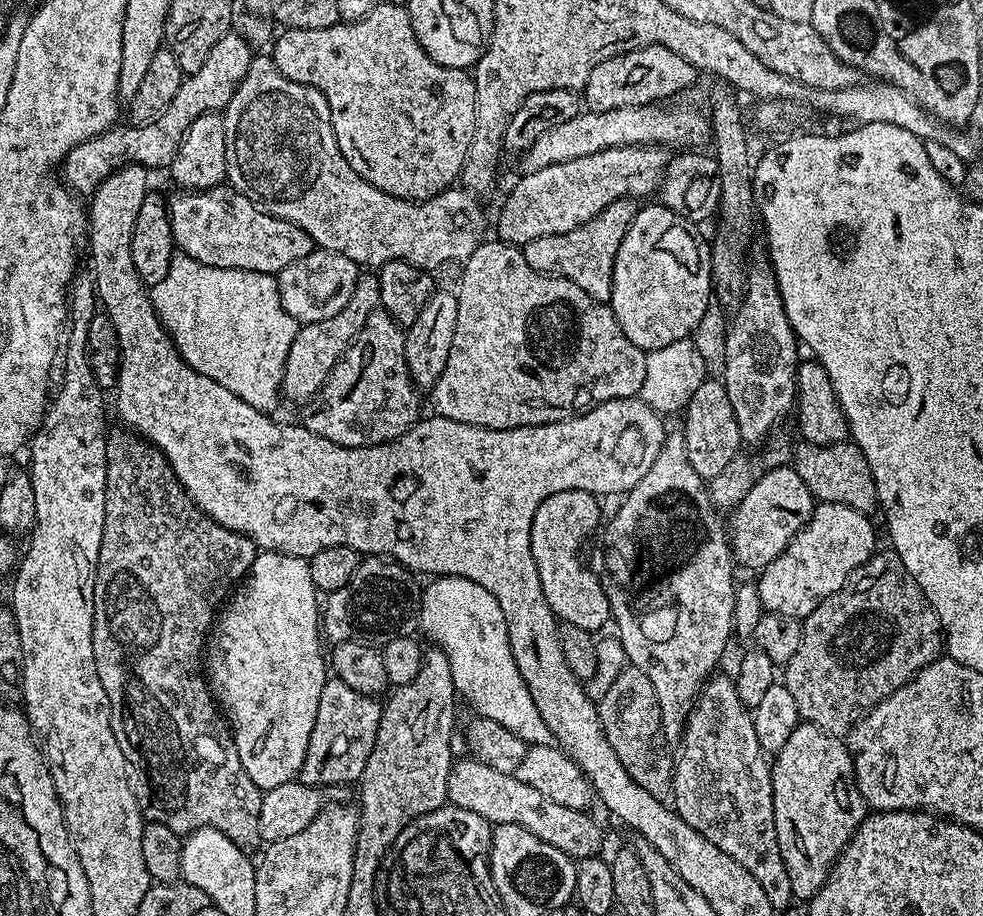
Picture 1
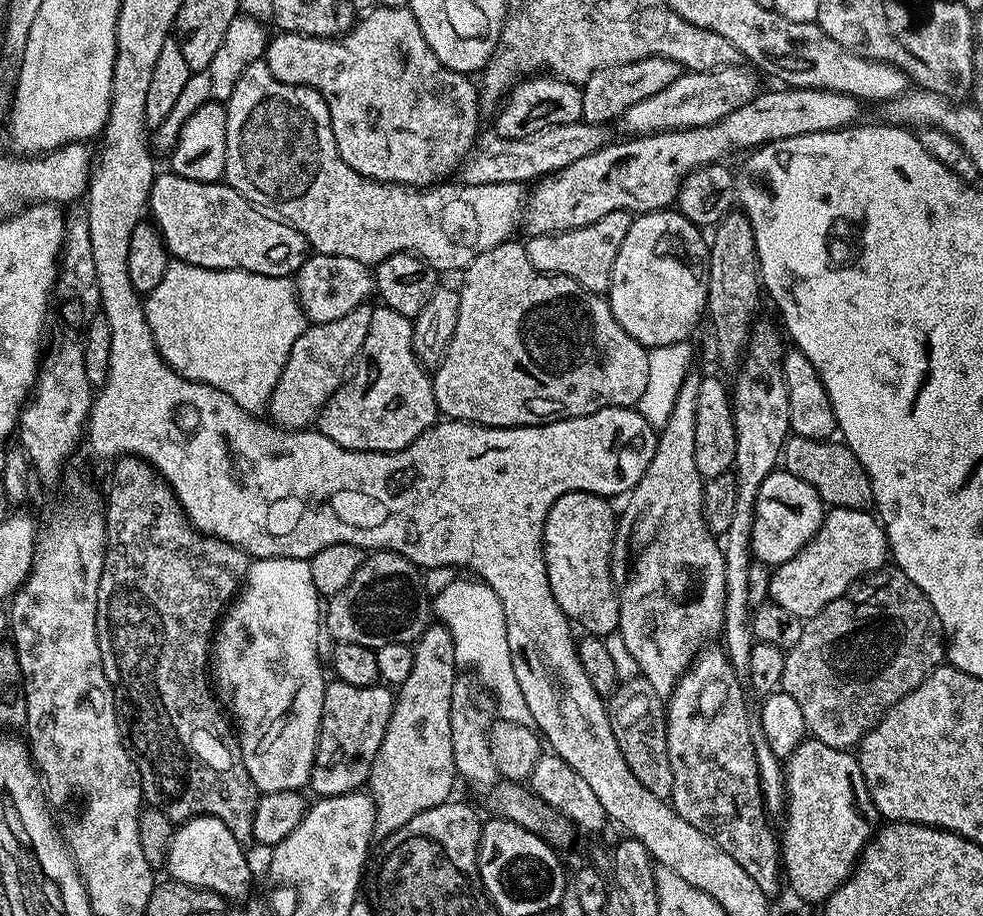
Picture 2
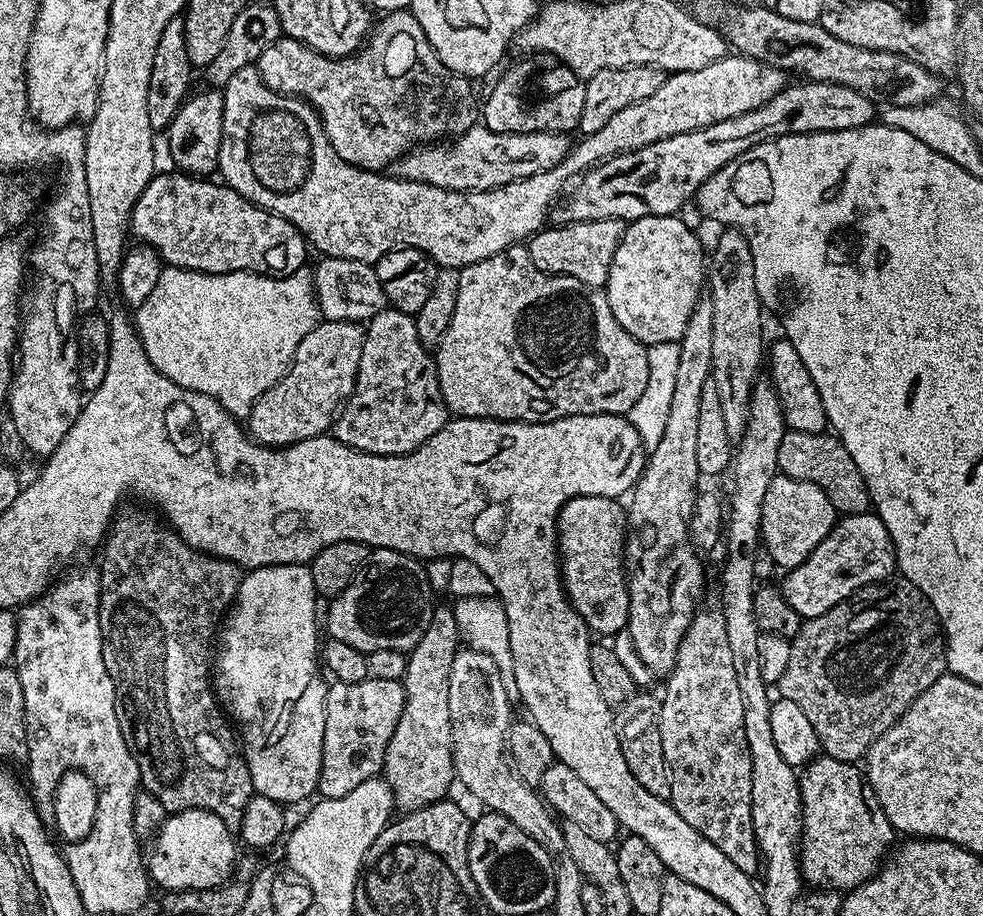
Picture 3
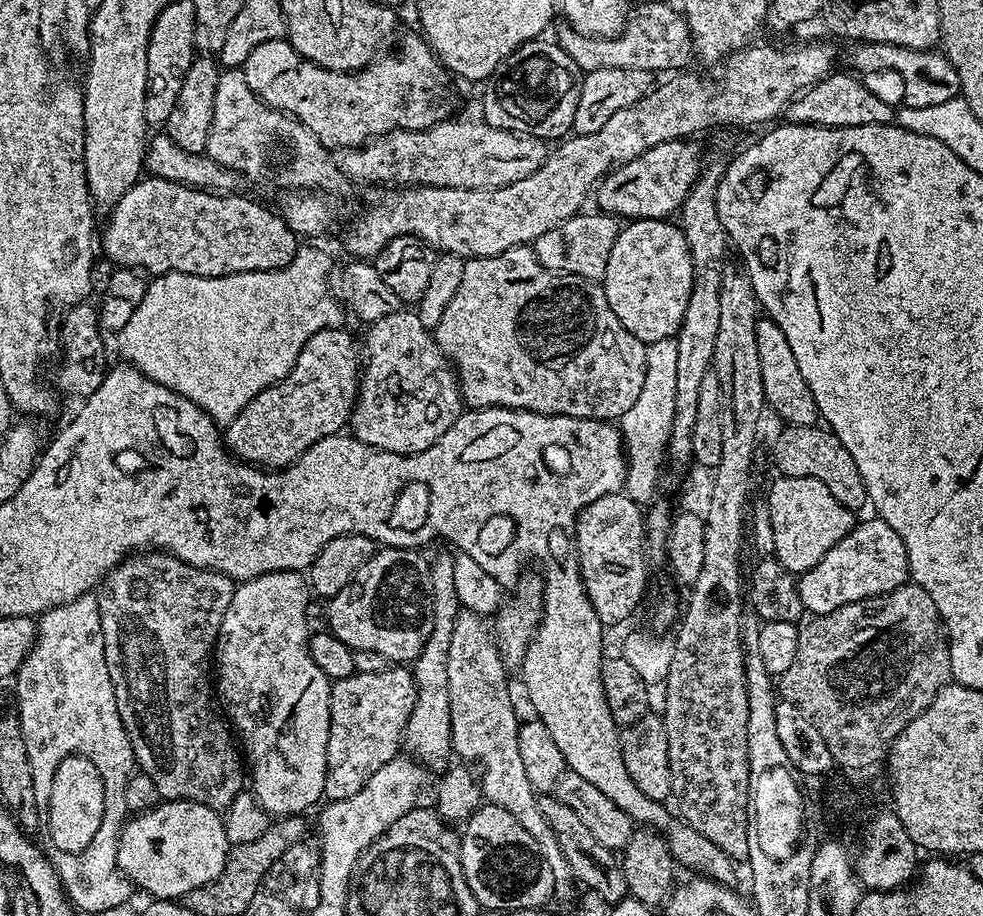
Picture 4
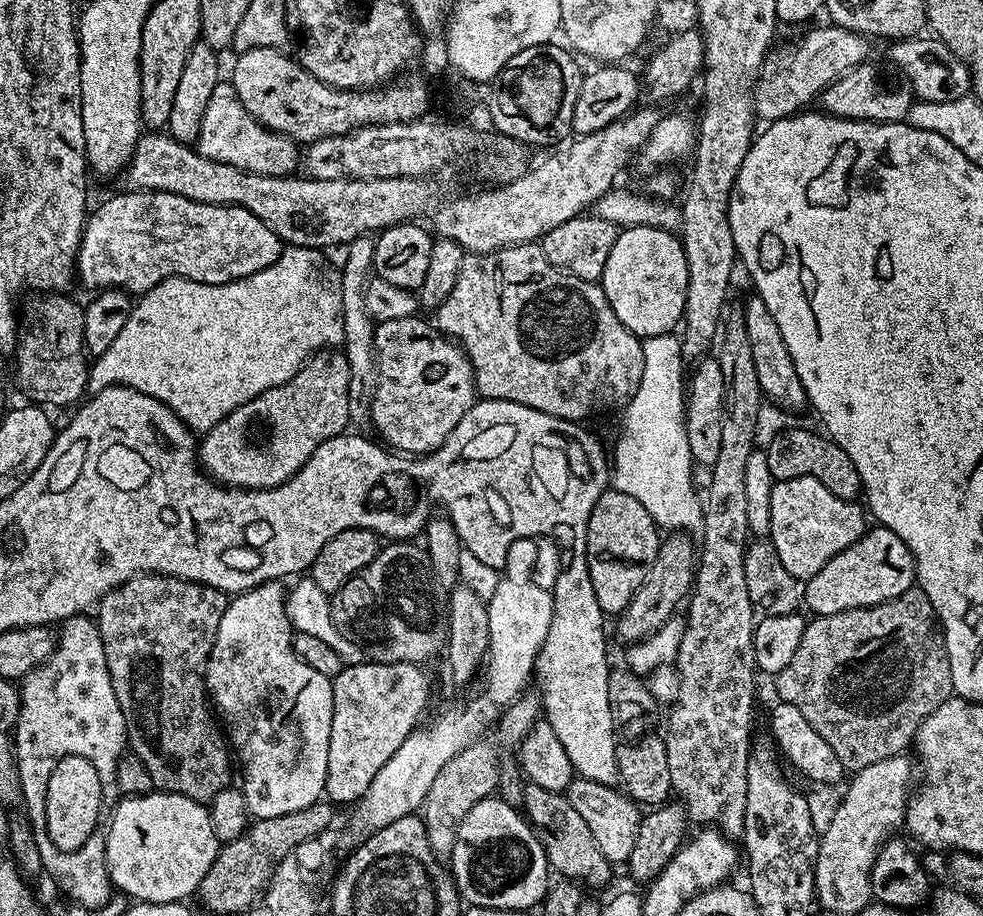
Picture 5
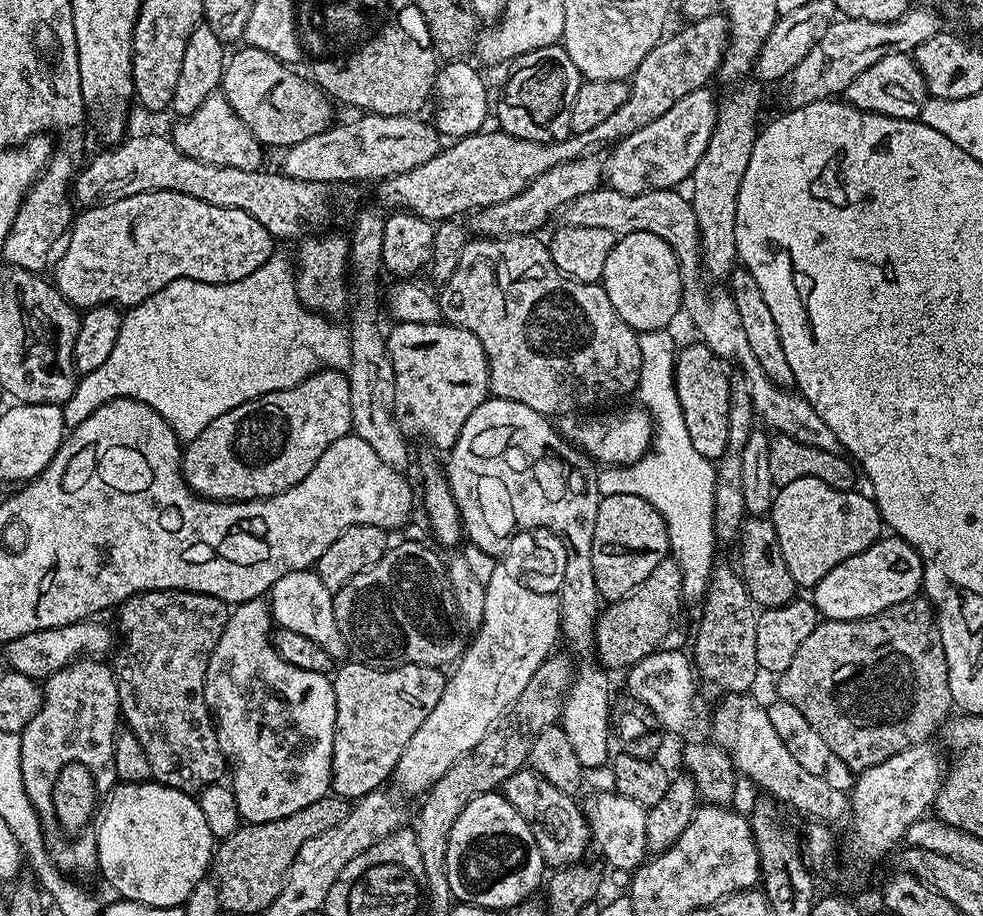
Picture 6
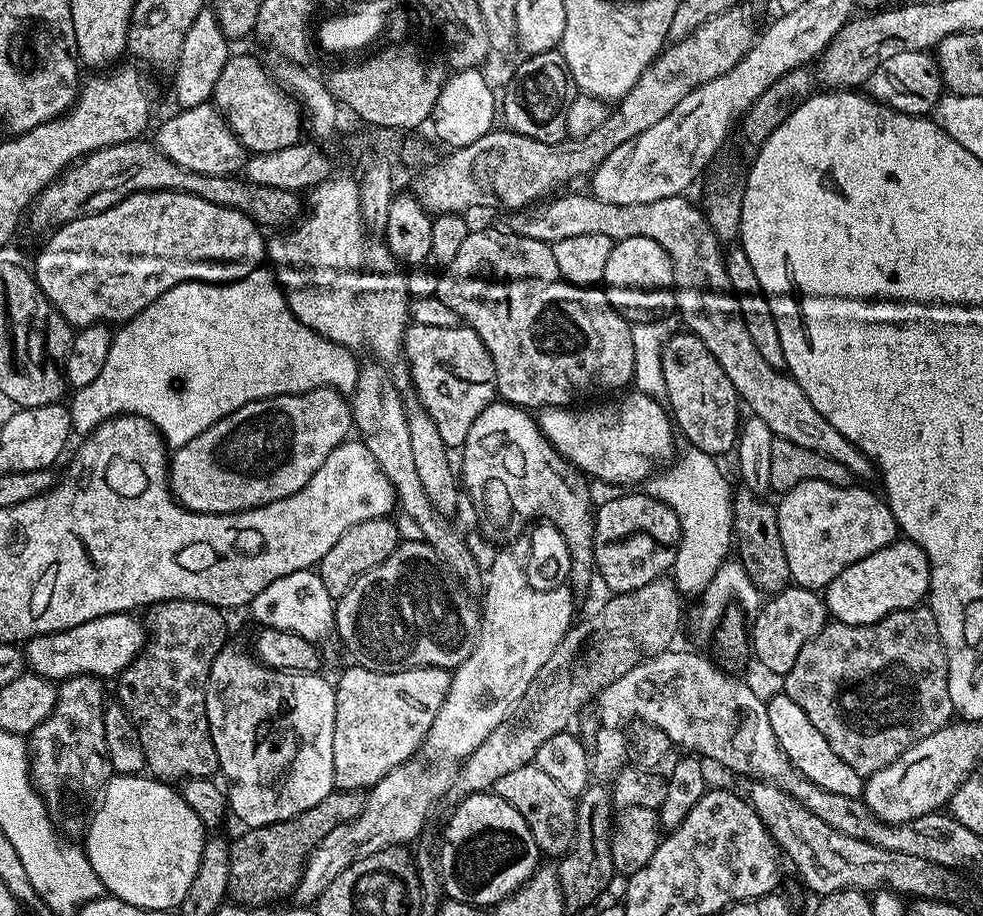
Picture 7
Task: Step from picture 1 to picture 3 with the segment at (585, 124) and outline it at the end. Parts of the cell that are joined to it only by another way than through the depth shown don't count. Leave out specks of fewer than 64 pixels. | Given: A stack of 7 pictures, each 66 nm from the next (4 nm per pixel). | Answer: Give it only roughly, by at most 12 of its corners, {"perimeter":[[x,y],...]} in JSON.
{"perimeter":[[467,128],[404,153],[395,175],[485,192],[554,170],[563,132]]}

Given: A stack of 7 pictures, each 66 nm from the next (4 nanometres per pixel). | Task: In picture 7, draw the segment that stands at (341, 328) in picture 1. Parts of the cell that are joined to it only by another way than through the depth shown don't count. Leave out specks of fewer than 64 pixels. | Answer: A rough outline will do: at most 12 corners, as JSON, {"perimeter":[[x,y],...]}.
{"perimeter":[[334,388],[234,410],[171,453],[190,511],[306,486],[353,428]]}

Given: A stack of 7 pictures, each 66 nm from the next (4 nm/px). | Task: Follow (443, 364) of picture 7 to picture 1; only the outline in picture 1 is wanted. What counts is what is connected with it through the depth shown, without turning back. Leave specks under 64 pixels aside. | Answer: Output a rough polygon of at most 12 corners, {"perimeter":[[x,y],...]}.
{"perimeter":[[374,309],[304,428],[343,448],[421,419],[405,329]]}

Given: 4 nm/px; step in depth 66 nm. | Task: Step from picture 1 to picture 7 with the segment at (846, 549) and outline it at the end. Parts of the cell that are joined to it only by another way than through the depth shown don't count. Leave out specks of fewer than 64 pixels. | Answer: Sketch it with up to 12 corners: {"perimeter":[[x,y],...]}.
{"perimeter":[[907,538],[846,566],[822,599],[873,624],[927,597],[927,552]]}

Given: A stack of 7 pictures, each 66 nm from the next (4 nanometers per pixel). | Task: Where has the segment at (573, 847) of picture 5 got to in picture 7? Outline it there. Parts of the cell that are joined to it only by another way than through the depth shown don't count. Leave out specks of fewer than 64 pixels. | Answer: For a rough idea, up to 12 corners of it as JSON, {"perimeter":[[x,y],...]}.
{"perimeter":[[535,762],[503,775],[545,857],[576,840],[577,801]]}

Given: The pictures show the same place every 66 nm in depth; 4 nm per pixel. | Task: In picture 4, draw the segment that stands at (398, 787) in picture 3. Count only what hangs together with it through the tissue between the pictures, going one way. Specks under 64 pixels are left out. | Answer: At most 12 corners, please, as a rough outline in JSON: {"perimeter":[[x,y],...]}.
{"perimeter":[[455,555],[431,557],[434,630],[411,665],[402,748],[443,773],[453,759],[446,658],[462,607]]}

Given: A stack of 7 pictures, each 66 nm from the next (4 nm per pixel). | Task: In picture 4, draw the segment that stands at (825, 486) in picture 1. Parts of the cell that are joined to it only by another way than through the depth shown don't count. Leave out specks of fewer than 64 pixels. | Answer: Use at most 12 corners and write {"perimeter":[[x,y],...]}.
{"perimeter":[[824,426],[781,427],[776,472],[818,478],[842,506],[868,504],[850,450]]}

